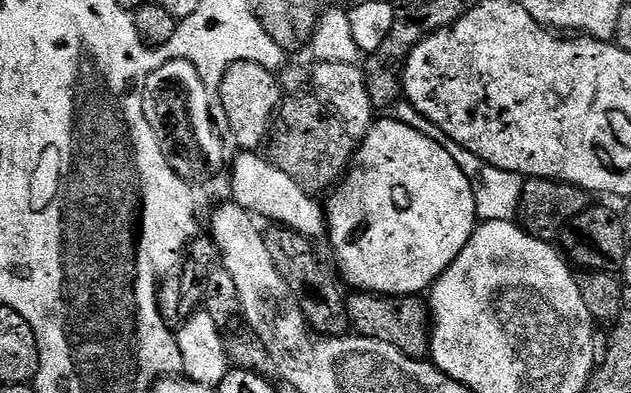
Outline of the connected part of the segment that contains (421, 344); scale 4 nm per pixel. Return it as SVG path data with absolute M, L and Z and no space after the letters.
M356 291L347 298L346 317L359 336L390 343L407 357L424 359L430 353L430 309L420 300L416 295L386 297L378 293Z

